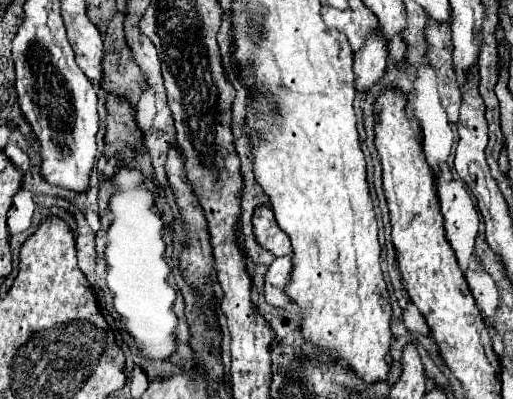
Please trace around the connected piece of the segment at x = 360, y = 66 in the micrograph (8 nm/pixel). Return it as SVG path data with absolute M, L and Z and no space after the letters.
M377 35L369 37L363 51L355 53L353 73L355 73L355 89L361 95L367 95L373 85L377 85L387 69L387 49L385 39Z

